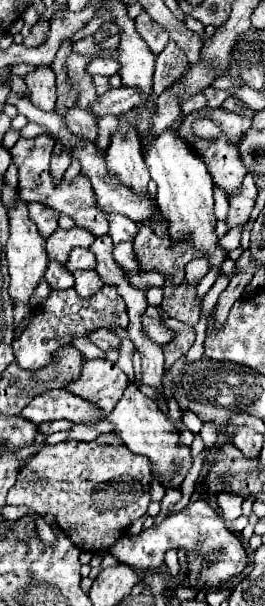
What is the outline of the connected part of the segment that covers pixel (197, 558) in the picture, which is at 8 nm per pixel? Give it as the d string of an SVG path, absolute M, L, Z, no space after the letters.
M198 500L188 504L182 512L168 516L162 524L152 526L138 536L130 538L124 536L110 552L122 562L136 570L158 570L164 564L164 554L170 548L186 548L188 550L188 562L190 562L190 586L192 588L218 588L238 576L246 566L246 552L240 544L240 540L226 528L226 522L216 514L214 508L210 508L208 502Z

